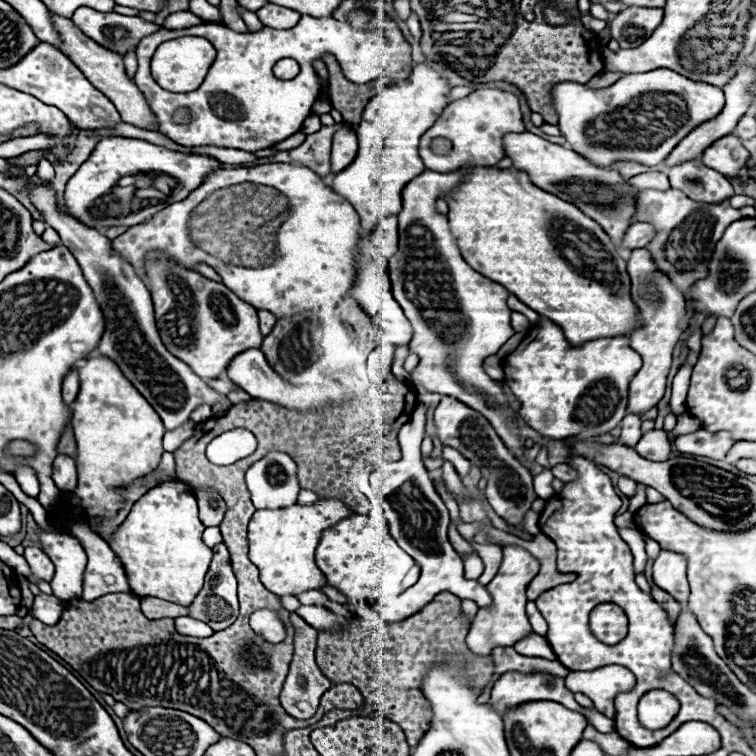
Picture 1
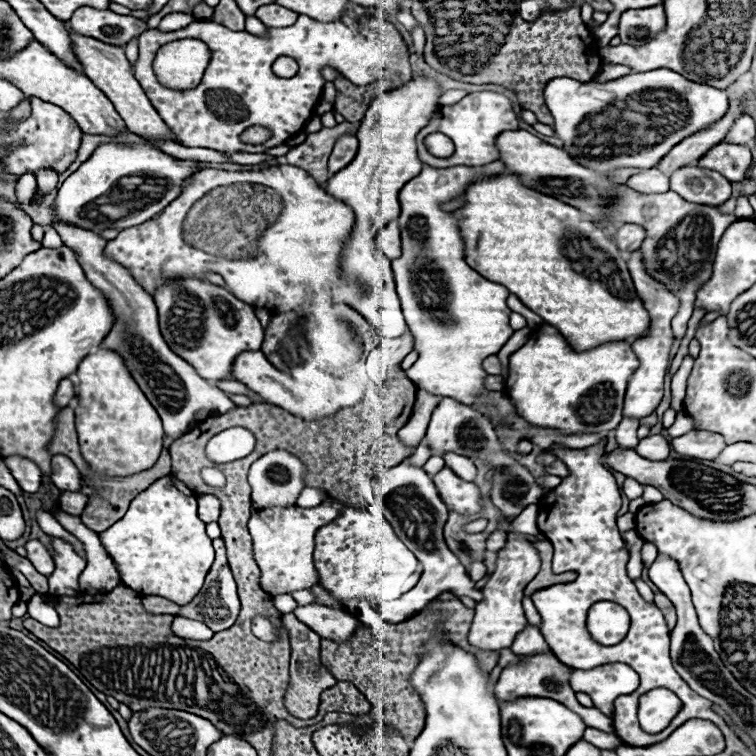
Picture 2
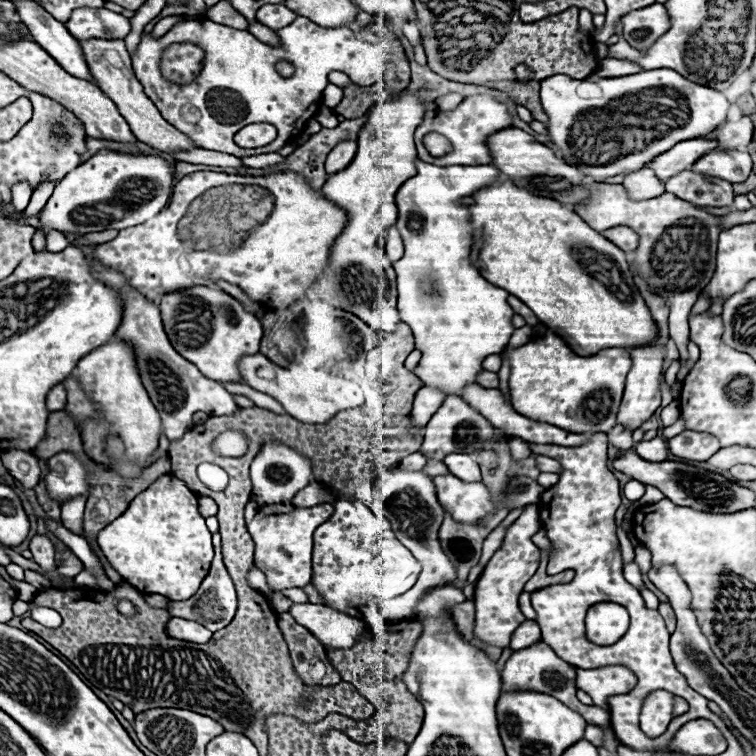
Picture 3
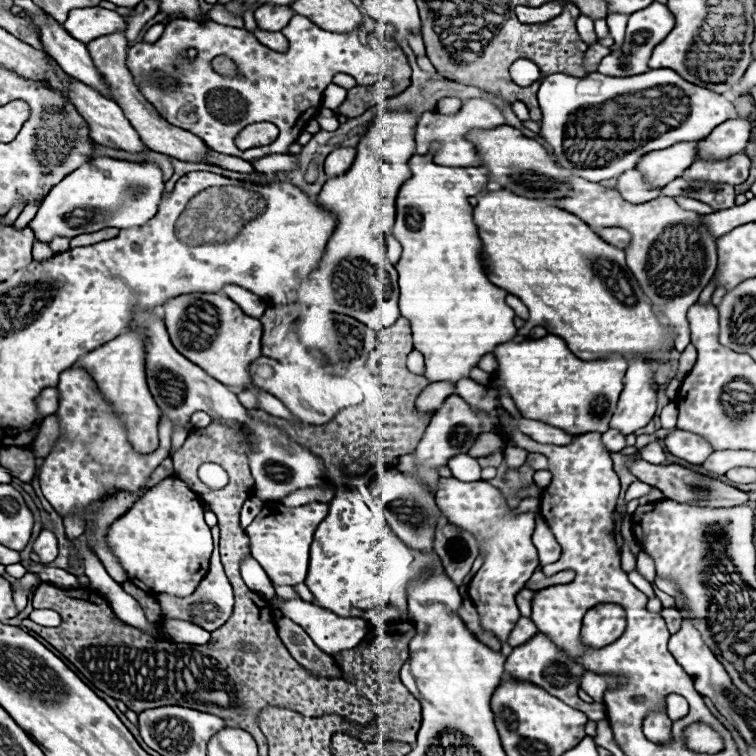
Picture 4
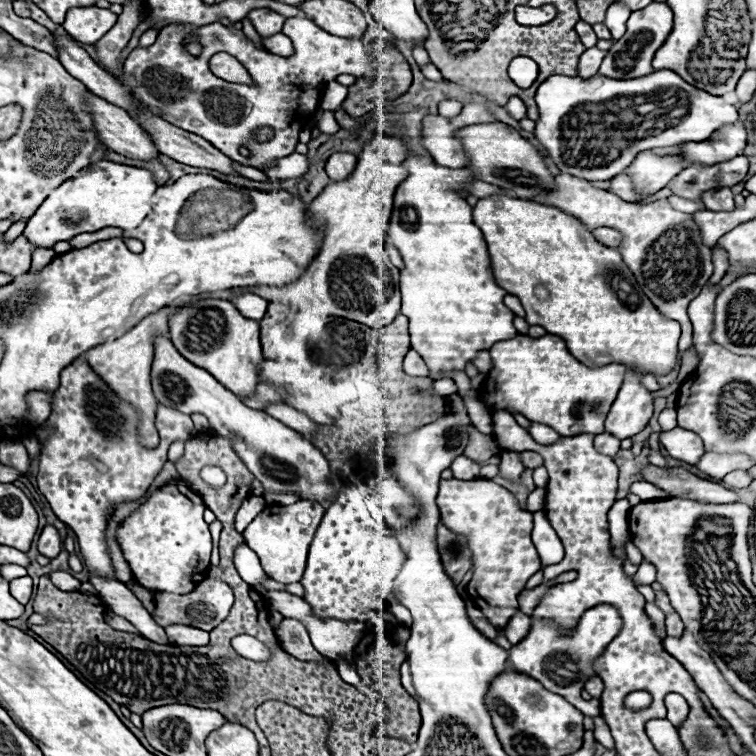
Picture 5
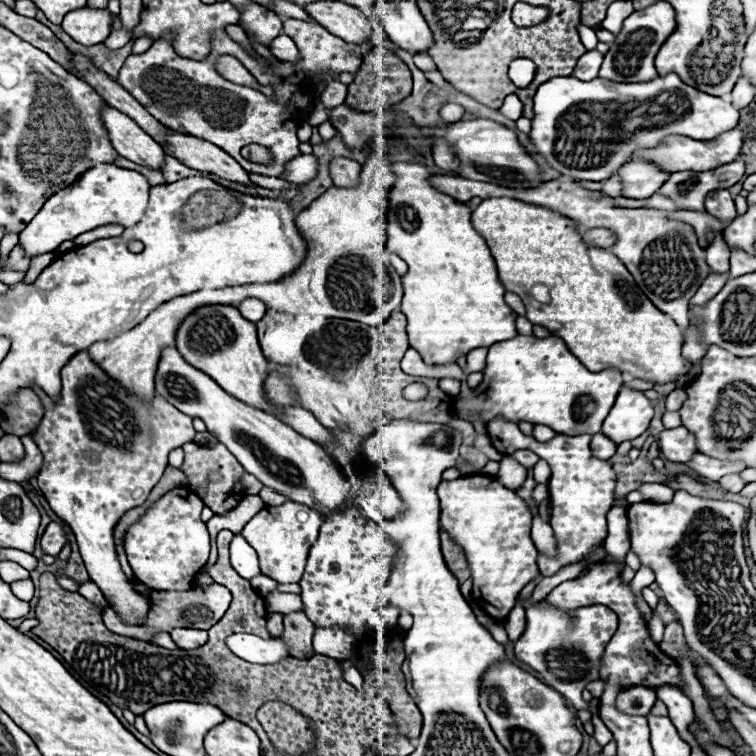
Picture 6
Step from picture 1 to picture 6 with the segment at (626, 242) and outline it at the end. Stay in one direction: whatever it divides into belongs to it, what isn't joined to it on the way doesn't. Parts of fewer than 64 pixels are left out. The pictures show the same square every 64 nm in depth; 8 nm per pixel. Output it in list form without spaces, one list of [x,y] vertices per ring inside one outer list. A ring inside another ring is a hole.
[[[592,228],[592,230],[584,232],[584,240],[586,240],[588,244],[598,246],[598,248],[610,248],[610,246],[614,246],[616,236],[614,236],[614,232],[610,232],[608,228]]]

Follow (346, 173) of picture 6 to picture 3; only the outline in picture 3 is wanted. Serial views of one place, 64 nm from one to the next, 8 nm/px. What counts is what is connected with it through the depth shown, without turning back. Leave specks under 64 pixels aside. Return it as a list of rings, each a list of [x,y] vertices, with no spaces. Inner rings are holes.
[[[342,140],[338,146],[334,146],[334,150],[330,152],[328,160],[326,160],[326,172],[336,174],[340,170],[344,170],[356,156],[356,142],[354,140]]]

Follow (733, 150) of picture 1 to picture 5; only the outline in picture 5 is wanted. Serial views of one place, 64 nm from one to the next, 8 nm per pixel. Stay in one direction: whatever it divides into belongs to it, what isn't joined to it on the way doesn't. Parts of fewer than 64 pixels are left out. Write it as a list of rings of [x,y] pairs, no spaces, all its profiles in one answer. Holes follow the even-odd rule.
[[[736,156],[728,162],[718,162],[712,166],[692,164],[684,168],[672,182],[670,188],[676,196],[700,202],[700,194],[718,186],[736,186],[746,180],[748,160],[746,156]]]

